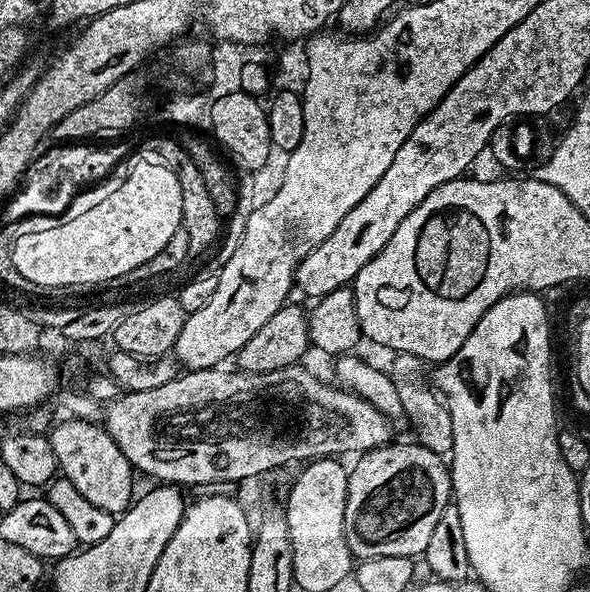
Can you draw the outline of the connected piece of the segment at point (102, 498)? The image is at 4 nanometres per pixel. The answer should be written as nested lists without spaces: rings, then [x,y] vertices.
[[[65,418],[49,430],[48,438],[63,478],[72,482],[97,508],[115,515],[125,511],[134,497],[135,472],[123,451],[103,426],[85,419]]]

